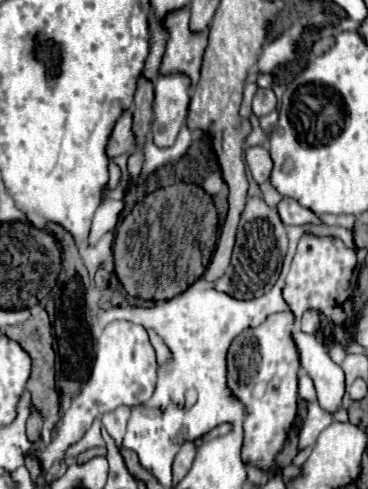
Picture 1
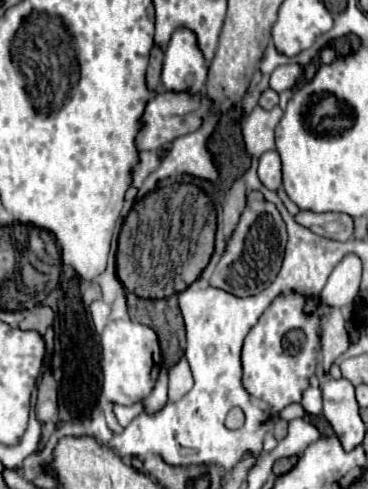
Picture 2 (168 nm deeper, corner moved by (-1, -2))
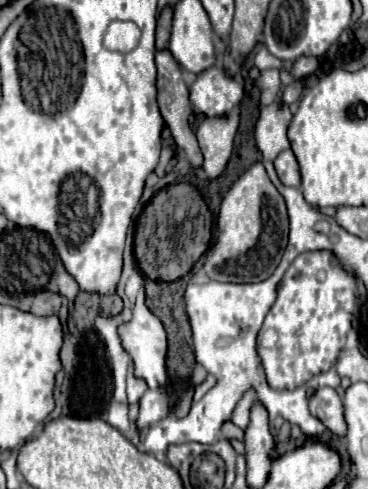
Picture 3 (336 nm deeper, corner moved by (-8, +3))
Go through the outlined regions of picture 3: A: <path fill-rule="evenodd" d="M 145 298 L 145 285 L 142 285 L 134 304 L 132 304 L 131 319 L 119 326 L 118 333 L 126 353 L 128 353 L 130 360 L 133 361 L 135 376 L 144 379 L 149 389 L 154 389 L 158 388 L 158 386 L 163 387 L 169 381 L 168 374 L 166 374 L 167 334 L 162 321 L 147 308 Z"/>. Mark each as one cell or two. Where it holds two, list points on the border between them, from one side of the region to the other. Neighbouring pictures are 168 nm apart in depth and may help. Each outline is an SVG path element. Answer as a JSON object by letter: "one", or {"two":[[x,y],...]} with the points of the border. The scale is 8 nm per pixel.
{"A":"one"}

